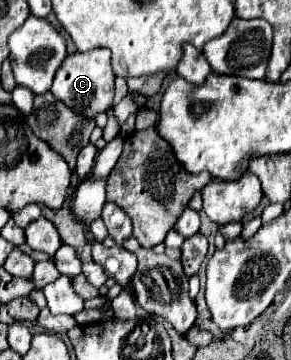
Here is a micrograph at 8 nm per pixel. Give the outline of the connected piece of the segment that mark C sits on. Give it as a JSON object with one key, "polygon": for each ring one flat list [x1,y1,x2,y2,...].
{"polygon":[[94,49,88,53,74,53,68,55,62,63,62,67,56,71,52,89,54,97,62,101,66,107,70,107,74,113,94,119,100,111,110,109,112,105,112,93,114,93,114,73,110,67,110,51,106,49]]}

